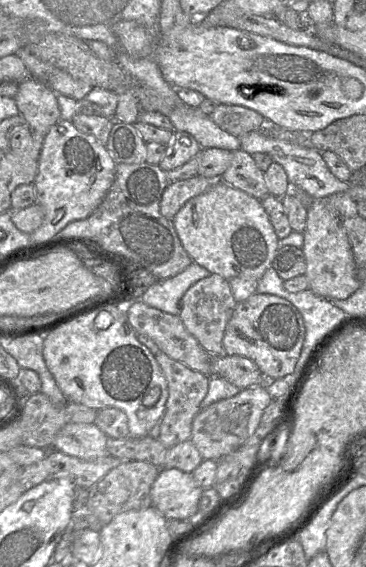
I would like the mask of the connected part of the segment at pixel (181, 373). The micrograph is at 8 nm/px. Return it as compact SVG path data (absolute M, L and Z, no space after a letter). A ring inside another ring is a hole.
M161 350L155 357L165 375L168 386L165 412L158 426L158 440L169 449L178 443L190 440L192 421L200 411L200 404L208 392L210 377L191 370L183 363L170 358Z

